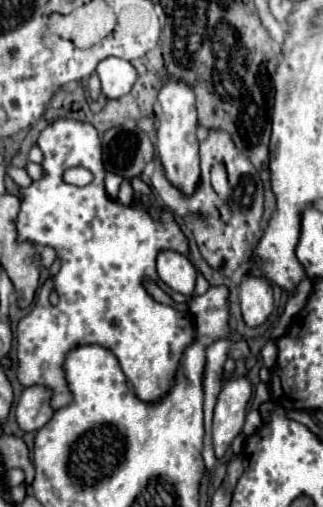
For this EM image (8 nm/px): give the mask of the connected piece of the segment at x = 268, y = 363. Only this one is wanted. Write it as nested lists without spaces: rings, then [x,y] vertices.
[[[269,339],[261,350],[261,357],[266,367],[272,368],[276,363],[277,349],[274,339]]]

